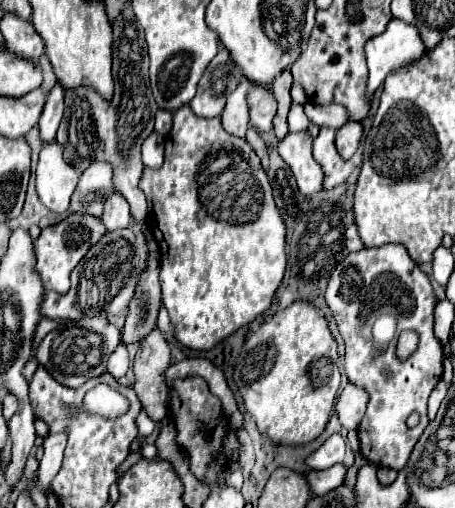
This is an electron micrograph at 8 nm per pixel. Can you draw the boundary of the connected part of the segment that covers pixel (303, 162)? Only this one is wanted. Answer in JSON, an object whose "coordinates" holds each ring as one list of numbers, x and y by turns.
{"coordinates":[[307,131,289,133,283,141,279,141,279,155,291,167,299,191,305,197,313,197,315,193,323,191,323,171,311,155,311,145,313,139]]}

